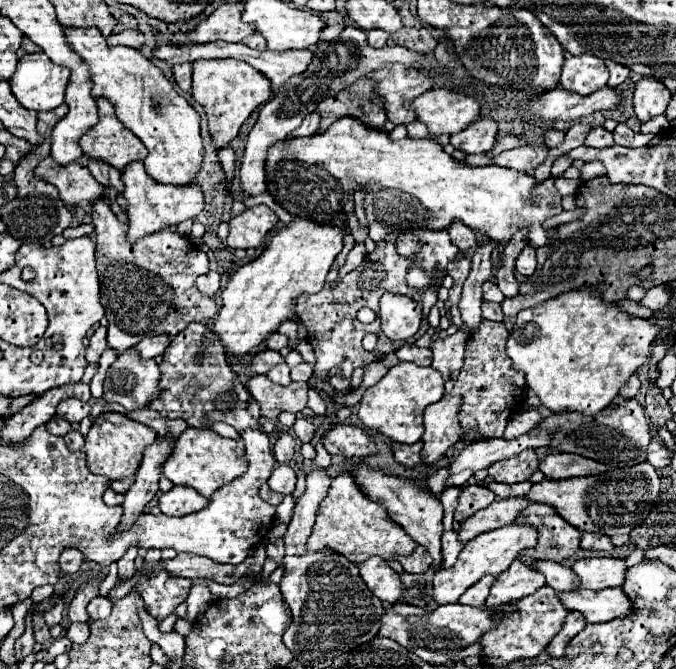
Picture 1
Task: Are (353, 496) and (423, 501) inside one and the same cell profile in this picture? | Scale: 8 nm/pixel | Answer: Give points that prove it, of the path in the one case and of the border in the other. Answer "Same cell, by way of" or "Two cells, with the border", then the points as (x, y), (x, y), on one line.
Two cells, with the border (349, 471), (355, 476), (355, 481), (362, 488), (364, 494), (369, 495), (372, 500), (382, 504), (388, 511), (389, 517), (403, 528)

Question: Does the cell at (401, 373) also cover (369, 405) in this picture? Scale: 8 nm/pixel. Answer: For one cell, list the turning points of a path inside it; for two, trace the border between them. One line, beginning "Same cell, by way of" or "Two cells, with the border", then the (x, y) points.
Same cell, by way of (381, 390)

